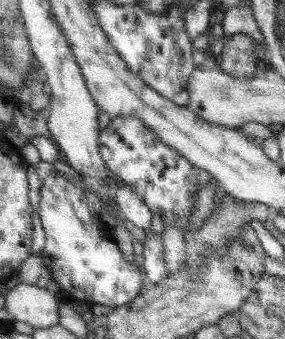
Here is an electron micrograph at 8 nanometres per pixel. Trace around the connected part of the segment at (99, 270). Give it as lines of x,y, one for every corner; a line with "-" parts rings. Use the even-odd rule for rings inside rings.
52,172
42,181
40,189
40,218
45,232
42,249
44,266
50,272
58,289
66,290
74,300
111,306
127,305
139,296
141,286
146,285
146,274
133,262
122,258
116,242
108,238
100,220
90,212
88,198
82,188

